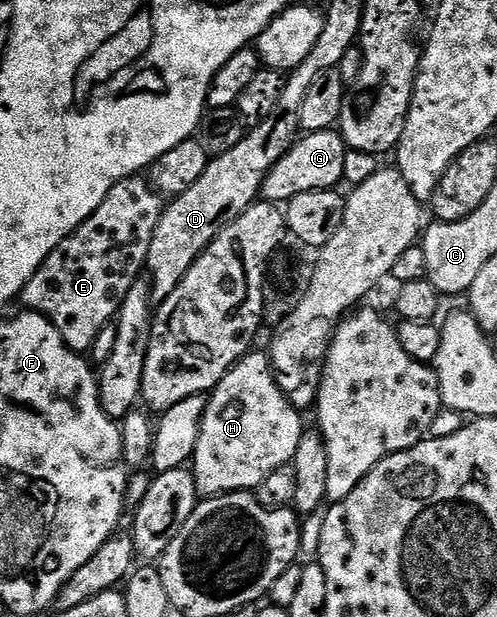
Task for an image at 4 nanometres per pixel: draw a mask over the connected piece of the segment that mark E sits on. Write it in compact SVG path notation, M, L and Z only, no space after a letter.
M134 177L125 178L104 196L89 220L48 255L22 290L20 302L27 311L49 318L72 350L89 351L98 333L115 321L129 289L147 269L149 257L150 252L140 248L138 218L134 218Z

